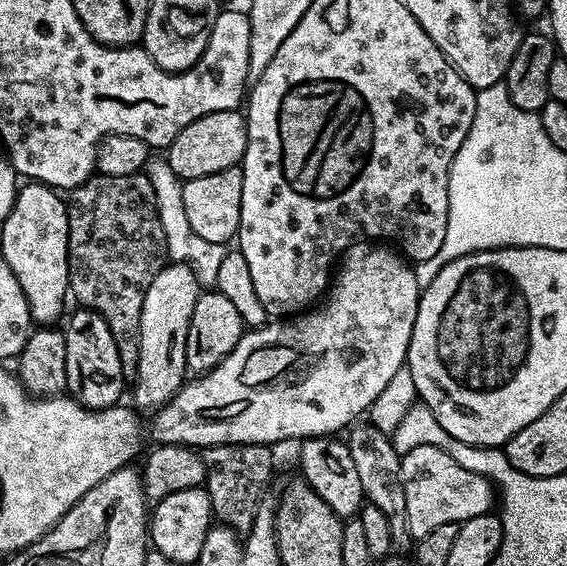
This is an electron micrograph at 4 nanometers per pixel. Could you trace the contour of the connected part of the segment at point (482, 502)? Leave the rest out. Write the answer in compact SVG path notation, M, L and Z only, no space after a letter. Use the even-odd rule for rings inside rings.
M419 445L401 457L403 497L407 497L407 525L410 540L427 537L439 525L466 523L471 517L490 514L495 507L495 488L479 473L465 469L443 449Z

